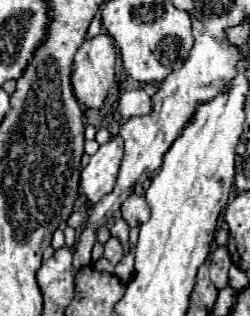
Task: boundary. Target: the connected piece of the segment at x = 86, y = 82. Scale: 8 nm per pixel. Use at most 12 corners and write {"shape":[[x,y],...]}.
{"shape":[[110,35],[74,55],[72,91],[84,109],[102,107],[114,85]]}

